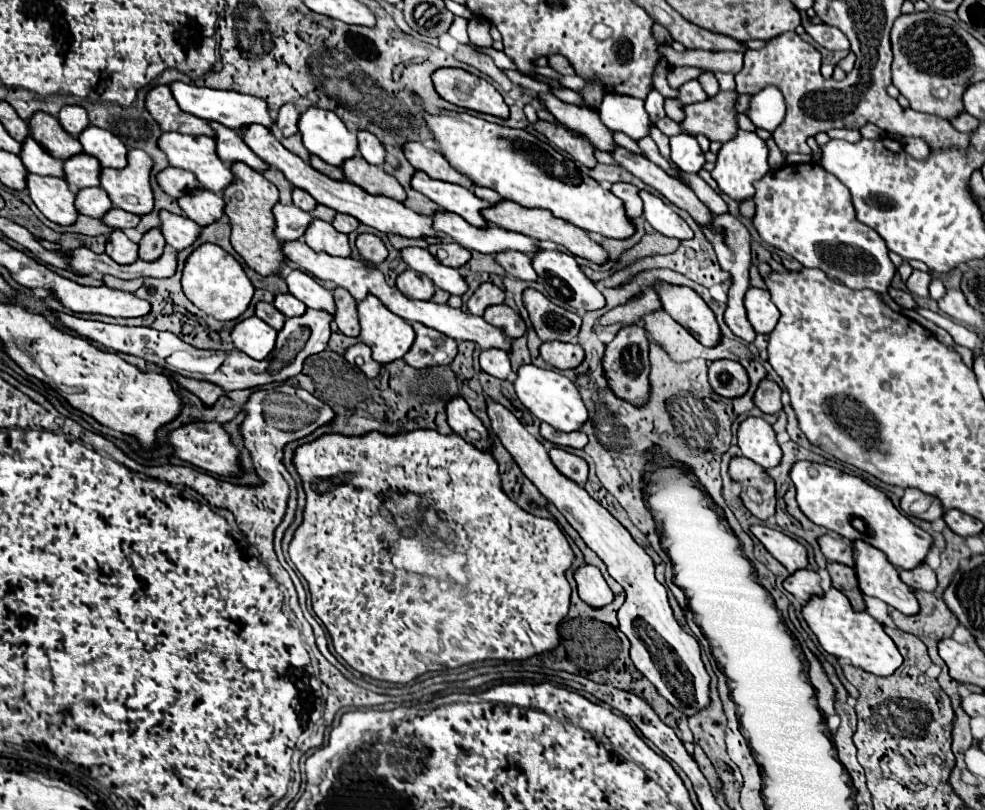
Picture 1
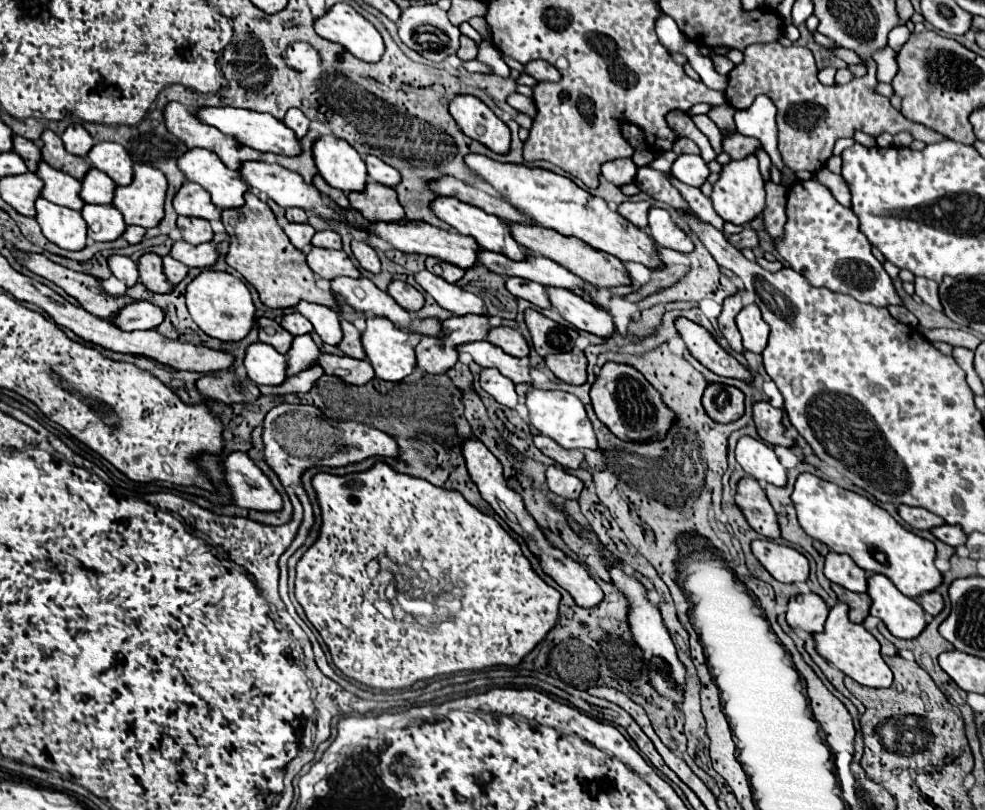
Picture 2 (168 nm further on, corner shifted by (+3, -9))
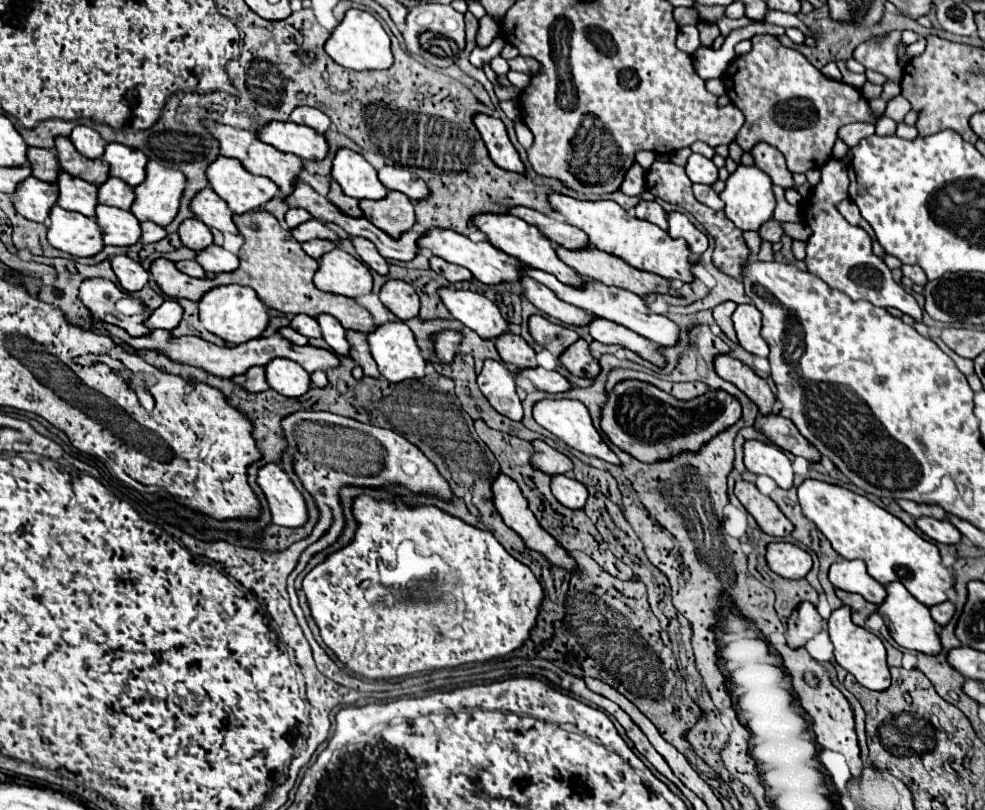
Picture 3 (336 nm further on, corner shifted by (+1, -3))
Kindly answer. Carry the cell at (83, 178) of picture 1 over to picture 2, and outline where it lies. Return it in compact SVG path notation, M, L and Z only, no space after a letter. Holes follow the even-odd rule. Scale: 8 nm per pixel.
M89 169L85 179L81 181L81 199L85 203L95 203L95 205L111 205L113 203L113 189L117 183L109 179L105 173L97 169Z

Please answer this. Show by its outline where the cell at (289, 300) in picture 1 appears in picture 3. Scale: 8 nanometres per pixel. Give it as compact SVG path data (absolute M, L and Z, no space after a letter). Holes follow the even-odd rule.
M295 315L291 319L291 327L295 331L299 331L301 335L305 337L321 337L321 331L319 331L319 325L315 321L315 317L309 317L309 315Z

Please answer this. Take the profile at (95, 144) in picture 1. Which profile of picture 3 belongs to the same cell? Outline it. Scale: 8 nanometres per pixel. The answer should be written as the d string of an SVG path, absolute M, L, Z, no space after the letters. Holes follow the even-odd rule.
M107 143L101 159L109 165L111 177L119 177L131 187L139 185L145 179L147 157L137 149L131 149L121 143Z

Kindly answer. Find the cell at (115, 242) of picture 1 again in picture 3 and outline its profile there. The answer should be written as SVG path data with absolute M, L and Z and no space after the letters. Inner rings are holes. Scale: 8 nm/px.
M115 255L111 259L111 267L125 291L137 291L143 289L149 281L149 273L141 267L141 263L133 261L127 255Z

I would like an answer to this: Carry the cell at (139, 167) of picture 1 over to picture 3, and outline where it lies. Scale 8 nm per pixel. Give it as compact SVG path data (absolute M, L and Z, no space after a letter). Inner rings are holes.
M147 163L147 177L135 191L135 205L131 213L139 221L153 221L157 225L169 225L179 211L179 197L185 185L183 173L165 169L159 163Z

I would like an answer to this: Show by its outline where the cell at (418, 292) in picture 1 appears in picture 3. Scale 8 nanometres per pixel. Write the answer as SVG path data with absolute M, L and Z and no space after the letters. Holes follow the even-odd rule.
M399 279L387 281L379 293L379 299L401 321L407 321L407 319L419 315L419 297L417 297L413 285L405 283L405 281L399 281Z

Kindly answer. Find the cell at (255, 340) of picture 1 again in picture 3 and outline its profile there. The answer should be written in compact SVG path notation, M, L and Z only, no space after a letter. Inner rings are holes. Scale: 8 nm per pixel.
M275 357L265 365L265 377L271 389L285 397L299 397L309 389L309 375L299 363Z

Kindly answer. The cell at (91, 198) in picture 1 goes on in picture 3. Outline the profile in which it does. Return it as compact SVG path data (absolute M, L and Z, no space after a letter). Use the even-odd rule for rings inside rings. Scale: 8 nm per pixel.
M97 205L95 219L103 231L105 245L133 245L139 241L139 221L129 211L109 205Z

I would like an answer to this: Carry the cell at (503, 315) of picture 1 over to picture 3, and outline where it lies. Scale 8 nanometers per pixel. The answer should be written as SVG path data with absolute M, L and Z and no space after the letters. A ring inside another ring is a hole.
M507 331L495 339L495 347L505 363L513 363L517 367L537 367L535 351L519 335Z

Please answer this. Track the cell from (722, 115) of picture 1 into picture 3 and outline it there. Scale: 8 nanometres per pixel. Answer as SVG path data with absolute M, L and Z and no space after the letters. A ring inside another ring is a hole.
M761 141L759 145L753 145L749 153L753 155L755 167L759 167L761 171L765 171L775 185L779 185L779 187L783 187L783 189L793 187L791 171L787 169L785 159L783 159L783 155L779 153L779 149L775 149L773 145Z

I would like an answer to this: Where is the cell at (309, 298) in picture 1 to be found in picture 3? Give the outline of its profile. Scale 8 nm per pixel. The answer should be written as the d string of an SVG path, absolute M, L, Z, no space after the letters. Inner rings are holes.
M321 313L317 317L317 323L321 327L323 339L327 341L327 345L337 353L337 355L347 355L349 353L349 343L345 339L345 331L343 325L329 313Z

